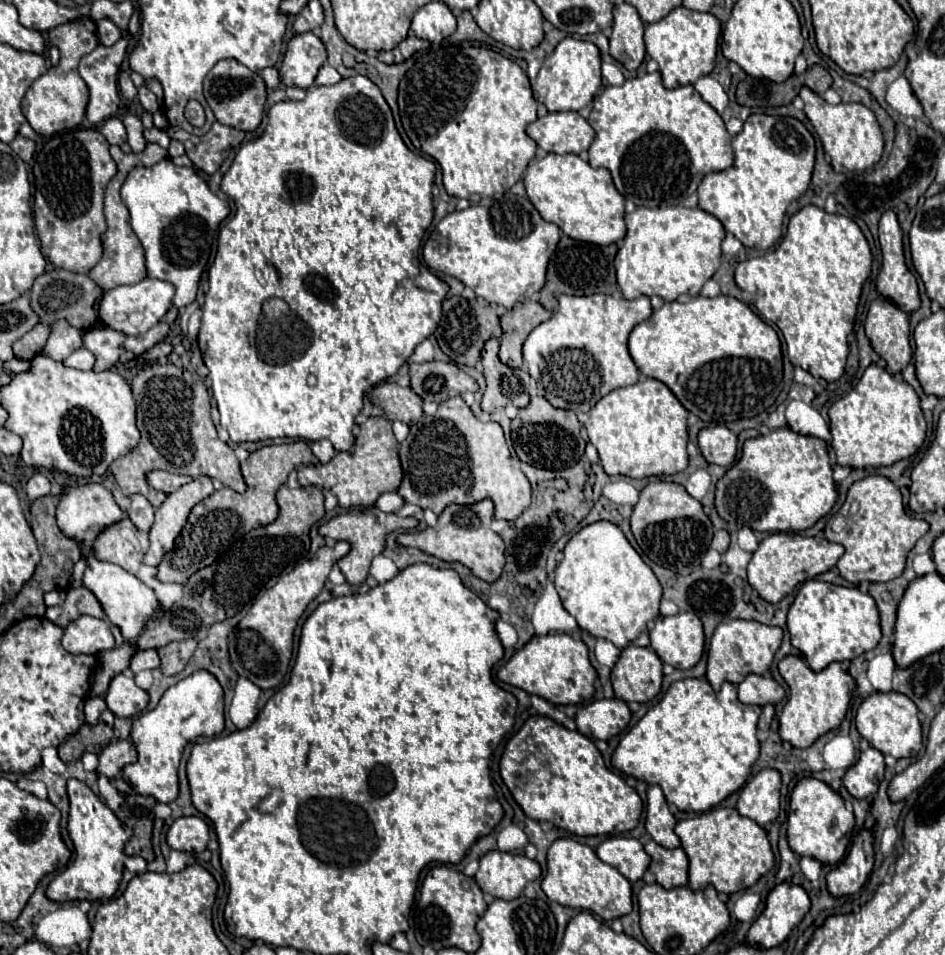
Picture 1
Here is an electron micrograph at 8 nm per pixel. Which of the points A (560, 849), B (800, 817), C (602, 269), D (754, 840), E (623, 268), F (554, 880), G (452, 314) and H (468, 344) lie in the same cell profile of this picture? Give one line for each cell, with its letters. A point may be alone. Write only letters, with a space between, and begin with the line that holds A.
A F
B
C
D
E
G H

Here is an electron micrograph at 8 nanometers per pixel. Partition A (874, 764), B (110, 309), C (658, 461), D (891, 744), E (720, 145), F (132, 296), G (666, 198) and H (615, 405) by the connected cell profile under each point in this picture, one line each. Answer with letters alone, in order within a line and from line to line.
A
B F
C H
D
E G

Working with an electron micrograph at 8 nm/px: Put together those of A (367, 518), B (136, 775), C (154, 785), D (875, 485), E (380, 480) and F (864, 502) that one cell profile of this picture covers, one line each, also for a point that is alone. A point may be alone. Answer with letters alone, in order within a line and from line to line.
A
B C
D F
E

